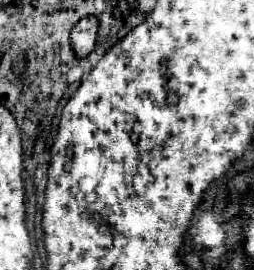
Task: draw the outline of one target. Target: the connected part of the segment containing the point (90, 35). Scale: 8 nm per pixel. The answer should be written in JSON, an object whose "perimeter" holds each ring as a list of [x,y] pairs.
{"perimeter":[[[83,17],[73,27],[73,31],[71,31],[71,47],[73,47],[77,59],[85,59],[93,51],[95,39],[97,39],[97,27],[99,27],[97,17]]]}

